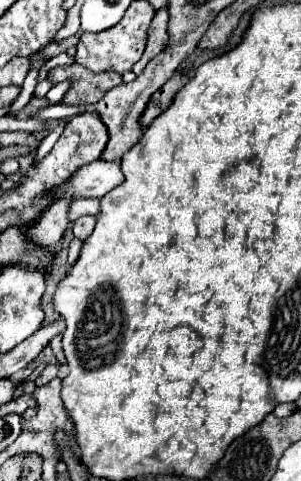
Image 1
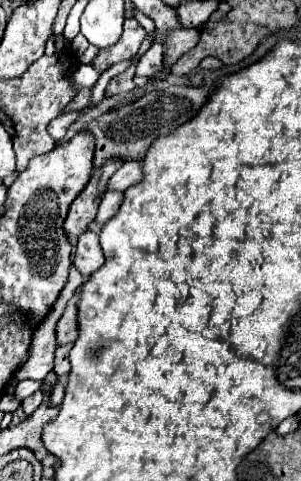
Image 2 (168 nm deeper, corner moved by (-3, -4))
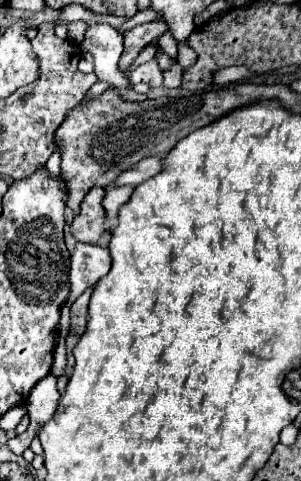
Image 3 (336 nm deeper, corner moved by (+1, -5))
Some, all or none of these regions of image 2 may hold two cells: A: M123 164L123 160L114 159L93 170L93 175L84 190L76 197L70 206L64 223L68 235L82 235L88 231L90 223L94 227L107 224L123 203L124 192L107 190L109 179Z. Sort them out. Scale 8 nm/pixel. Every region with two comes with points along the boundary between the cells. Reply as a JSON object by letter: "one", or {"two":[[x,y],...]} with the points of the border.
{"A":{"two":[[107,190],[99,200],[94,220]]}}

